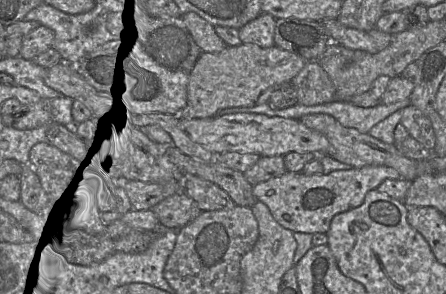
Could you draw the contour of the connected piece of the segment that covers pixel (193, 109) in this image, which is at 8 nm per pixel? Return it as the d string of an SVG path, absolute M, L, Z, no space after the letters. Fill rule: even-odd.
M241 43L220 52L204 52L190 73L188 103L181 115L208 118L223 109L267 103L271 93L281 84L290 82L305 64L302 57L276 45L264 48Z

